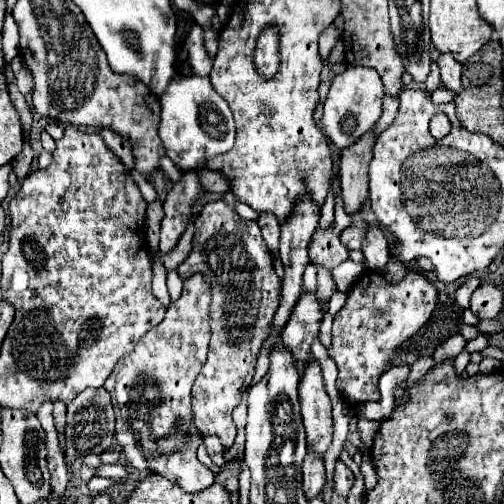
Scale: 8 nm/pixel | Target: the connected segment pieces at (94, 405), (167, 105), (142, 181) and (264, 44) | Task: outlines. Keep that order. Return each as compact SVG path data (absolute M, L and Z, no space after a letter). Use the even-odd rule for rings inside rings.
M104 387L86 389L68 405L64 435L66 435L66 451L64 451L66 465L72 465L78 455L104 453L112 447L112 443L114 443L114 411L112 411L110 393Z
M174 77L166 87L162 101L162 115L158 135L164 143L166 155L182 171L195 169L210 157L226 153L234 145L236 127L228 103L214 91L208 77ZM188 149L188 151L180 151Z
M135 169L130 171L134 181L137 183L140 192L145 199L145 201L150 204L157 199L157 193L151 183L148 183L148 180L145 179L141 174L137 172Z
M264 29L262 37L260 37L260 43L256 47L254 59L256 59L258 73L262 73L264 77L272 77L276 73L278 61L280 61L280 55L278 55L278 33L276 33L276 29Z

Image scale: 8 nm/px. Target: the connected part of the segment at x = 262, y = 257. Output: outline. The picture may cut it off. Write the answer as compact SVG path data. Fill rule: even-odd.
M224 201L208 203L196 217L194 225L194 247L188 259L178 267L178 275L188 279L194 273L202 273L208 279L212 287L212 341L208 359L194 383L192 411L200 433L204 437L218 435L224 449L230 449L236 439L232 411L242 401L240 387L248 387L252 383L256 357L262 343L270 335L282 283L274 271L272 253L262 239L258 223L242 219L234 207Z

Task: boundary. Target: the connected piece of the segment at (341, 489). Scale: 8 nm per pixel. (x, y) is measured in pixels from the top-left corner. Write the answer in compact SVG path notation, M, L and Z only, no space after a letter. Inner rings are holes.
M338 457L336 459L336 467L334 467L334 489L340 493L340 495L348 495L350 487L354 483L354 475L352 471L344 465L344 461Z

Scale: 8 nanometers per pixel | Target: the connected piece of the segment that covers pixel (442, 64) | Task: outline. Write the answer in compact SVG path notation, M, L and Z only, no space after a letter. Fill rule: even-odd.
M444 53L444 55L438 57L438 67L440 67L440 73L442 73L444 87L448 87L454 93L460 93L462 91L462 81L460 81L462 65L452 55Z

